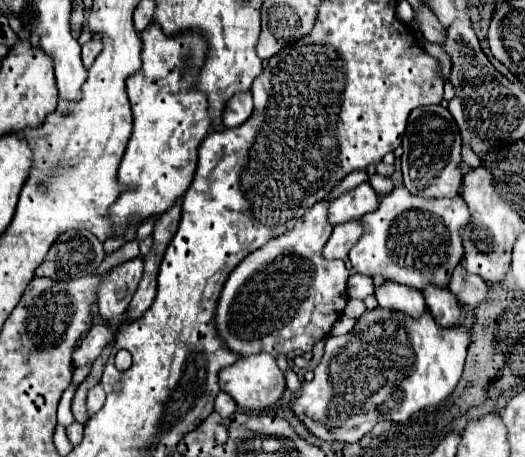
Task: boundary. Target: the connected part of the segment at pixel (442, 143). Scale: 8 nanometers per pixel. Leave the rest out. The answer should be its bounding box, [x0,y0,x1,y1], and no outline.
[401,105,463,199]

